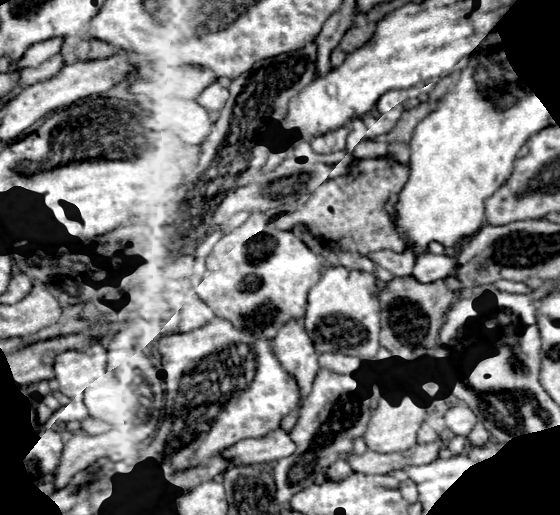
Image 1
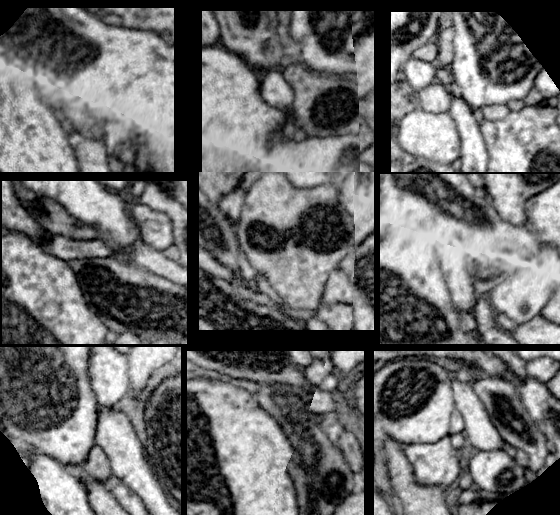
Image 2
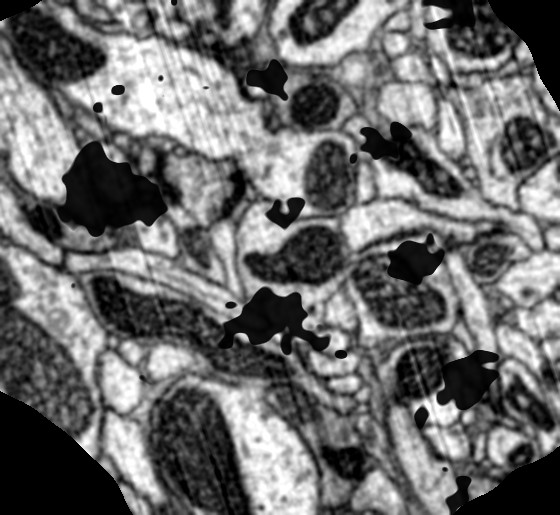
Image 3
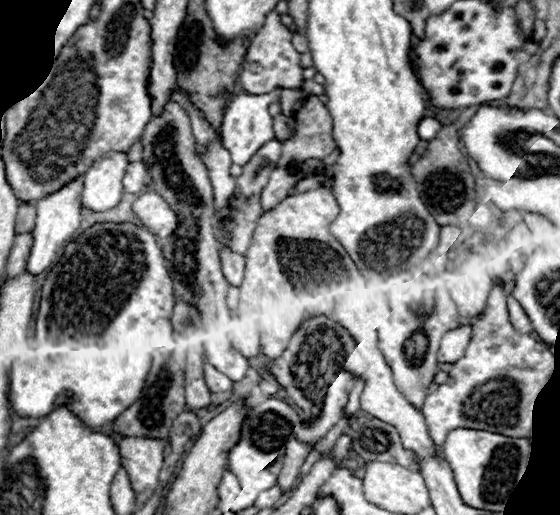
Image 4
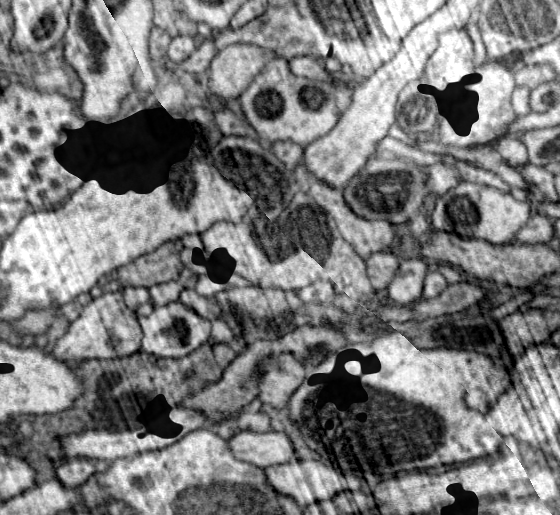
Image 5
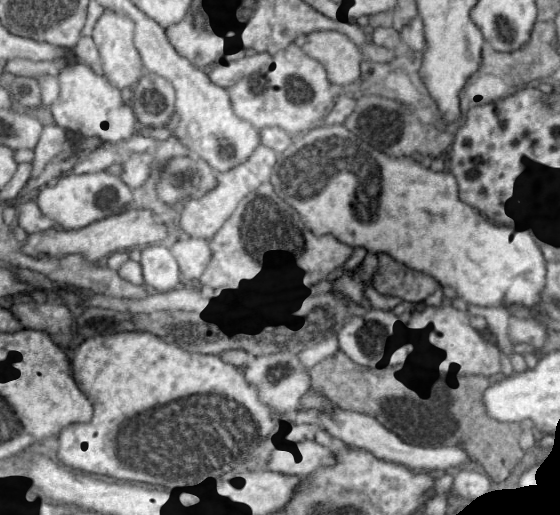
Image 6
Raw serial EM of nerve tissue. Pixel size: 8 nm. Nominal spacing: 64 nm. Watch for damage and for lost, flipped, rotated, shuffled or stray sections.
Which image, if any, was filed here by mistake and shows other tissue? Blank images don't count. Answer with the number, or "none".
none

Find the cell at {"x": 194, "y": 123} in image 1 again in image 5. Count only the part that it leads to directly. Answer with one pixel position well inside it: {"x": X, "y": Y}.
{"x": 279, "y": 375}

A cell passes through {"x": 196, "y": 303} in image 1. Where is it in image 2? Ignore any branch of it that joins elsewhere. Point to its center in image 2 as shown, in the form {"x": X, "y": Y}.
{"x": 338, "y": 288}

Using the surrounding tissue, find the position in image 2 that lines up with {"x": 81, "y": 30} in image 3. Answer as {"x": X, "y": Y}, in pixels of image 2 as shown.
{"x": 80, "y": 26}

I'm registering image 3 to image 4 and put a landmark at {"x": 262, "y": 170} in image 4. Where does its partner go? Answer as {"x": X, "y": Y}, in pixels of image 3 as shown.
{"x": 197, "y": 240}

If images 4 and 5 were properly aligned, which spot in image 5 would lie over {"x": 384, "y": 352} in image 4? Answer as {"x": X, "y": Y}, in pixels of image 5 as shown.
{"x": 327, "y": 126}

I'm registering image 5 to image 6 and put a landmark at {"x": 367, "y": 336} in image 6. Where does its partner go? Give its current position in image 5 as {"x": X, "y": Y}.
{"x": 183, "y": 325}

